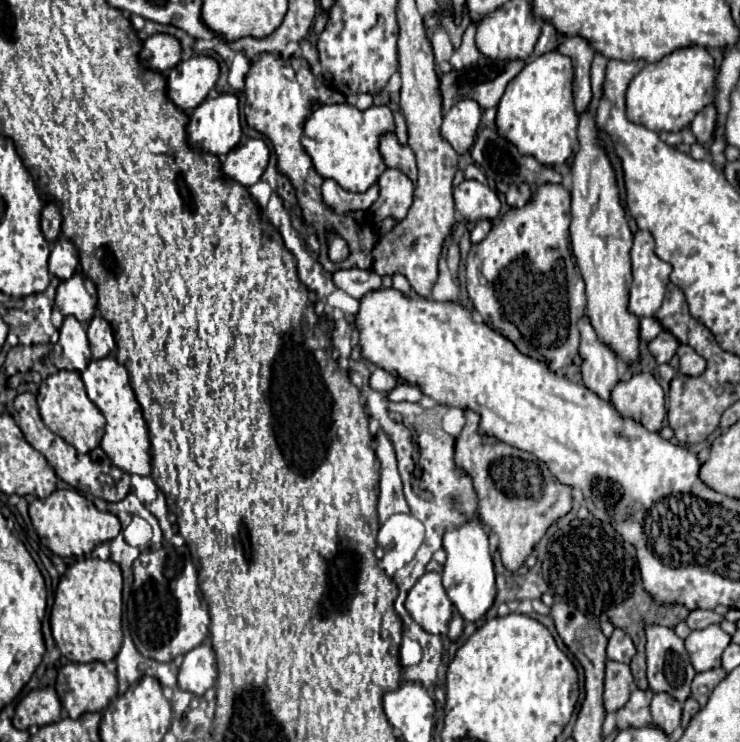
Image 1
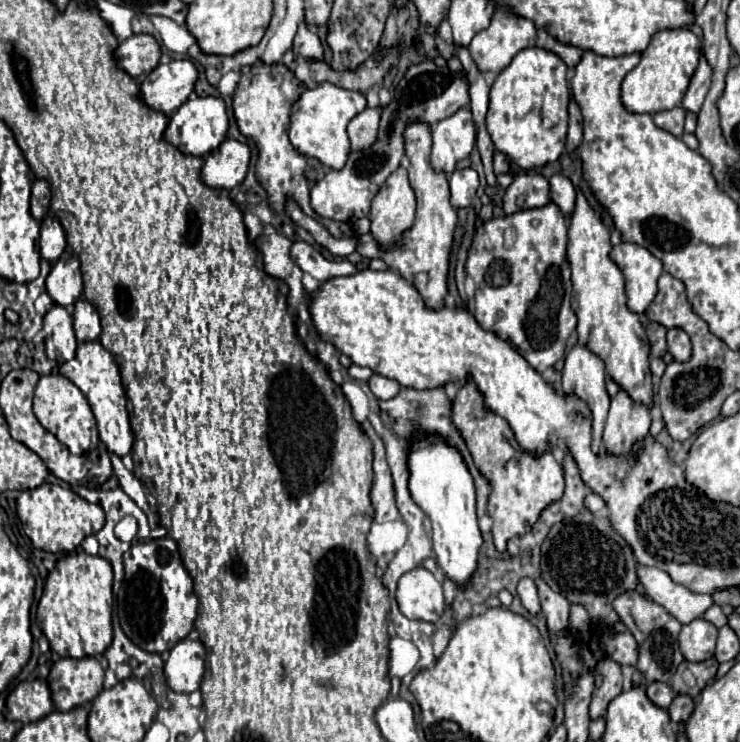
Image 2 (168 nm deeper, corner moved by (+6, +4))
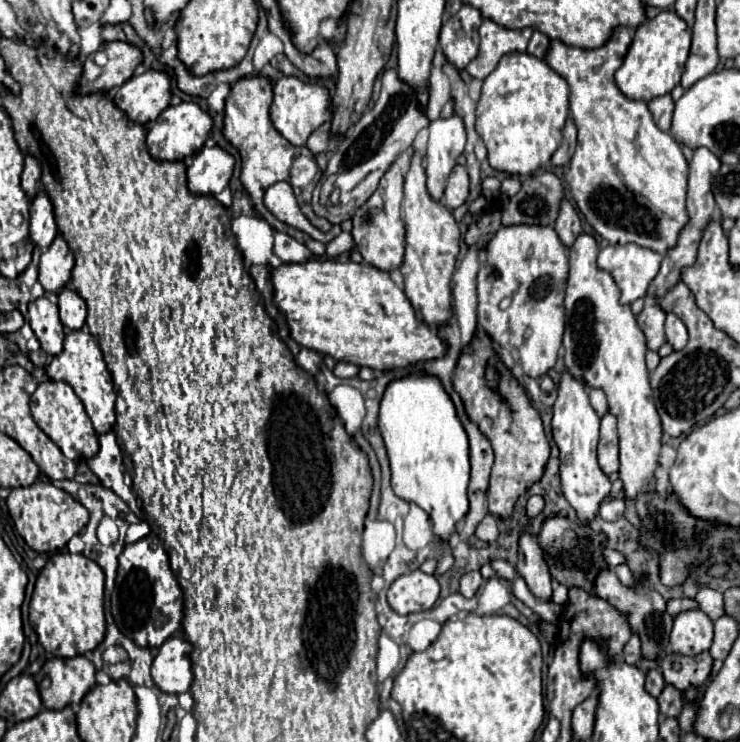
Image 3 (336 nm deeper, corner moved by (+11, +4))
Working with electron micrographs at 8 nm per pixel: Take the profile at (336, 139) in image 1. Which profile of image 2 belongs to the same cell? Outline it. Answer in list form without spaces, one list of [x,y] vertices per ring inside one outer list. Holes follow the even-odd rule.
[[[320,84],[316,88],[306,88],[302,98],[292,108],[292,124],[290,124],[290,142],[292,146],[310,158],[320,160],[324,166],[332,170],[342,170],[350,156],[350,140],[348,140],[348,124],[362,110],[366,110],[366,98],[360,92],[344,90],[334,84]]]

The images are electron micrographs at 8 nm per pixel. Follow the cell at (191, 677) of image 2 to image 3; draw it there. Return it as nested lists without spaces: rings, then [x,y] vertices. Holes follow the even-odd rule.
[[[167,638],[153,658],[151,676],[155,686],[167,694],[189,692],[193,682],[193,670],[189,660],[189,642],[181,638]]]

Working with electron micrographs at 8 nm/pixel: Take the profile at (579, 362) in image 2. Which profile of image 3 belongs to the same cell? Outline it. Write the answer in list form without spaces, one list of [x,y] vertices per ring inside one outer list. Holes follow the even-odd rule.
[[[563,372],[561,384],[557,390],[557,400],[553,406],[553,438],[561,452],[561,490],[567,498],[567,502],[575,508],[577,518],[583,522],[591,522],[599,514],[601,500],[609,494],[611,482],[601,472],[597,464],[597,442],[599,442],[599,416],[589,404],[587,386],[581,380],[575,380],[569,376],[569,372]]]

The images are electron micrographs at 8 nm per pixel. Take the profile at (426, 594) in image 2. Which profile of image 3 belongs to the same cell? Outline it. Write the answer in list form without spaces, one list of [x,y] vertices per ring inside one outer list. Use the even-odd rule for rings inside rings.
[[[421,570],[399,576],[387,592],[387,602],[397,614],[429,610],[437,602],[437,598],[439,598],[437,578]]]

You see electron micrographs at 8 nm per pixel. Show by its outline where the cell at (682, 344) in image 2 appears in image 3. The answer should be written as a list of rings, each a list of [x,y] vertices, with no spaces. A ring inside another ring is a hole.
[[[673,312],[667,314],[667,320],[665,320],[665,334],[667,334],[667,342],[675,348],[675,350],[681,350],[685,344],[687,344],[687,328],[685,324],[681,322],[681,318]]]

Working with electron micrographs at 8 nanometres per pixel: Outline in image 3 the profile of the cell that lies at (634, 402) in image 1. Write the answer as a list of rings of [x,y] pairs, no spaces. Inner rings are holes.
[[[605,414],[601,420],[601,438],[599,438],[599,466],[605,474],[613,474],[619,470],[619,436],[617,436],[617,418],[613,414]]]

